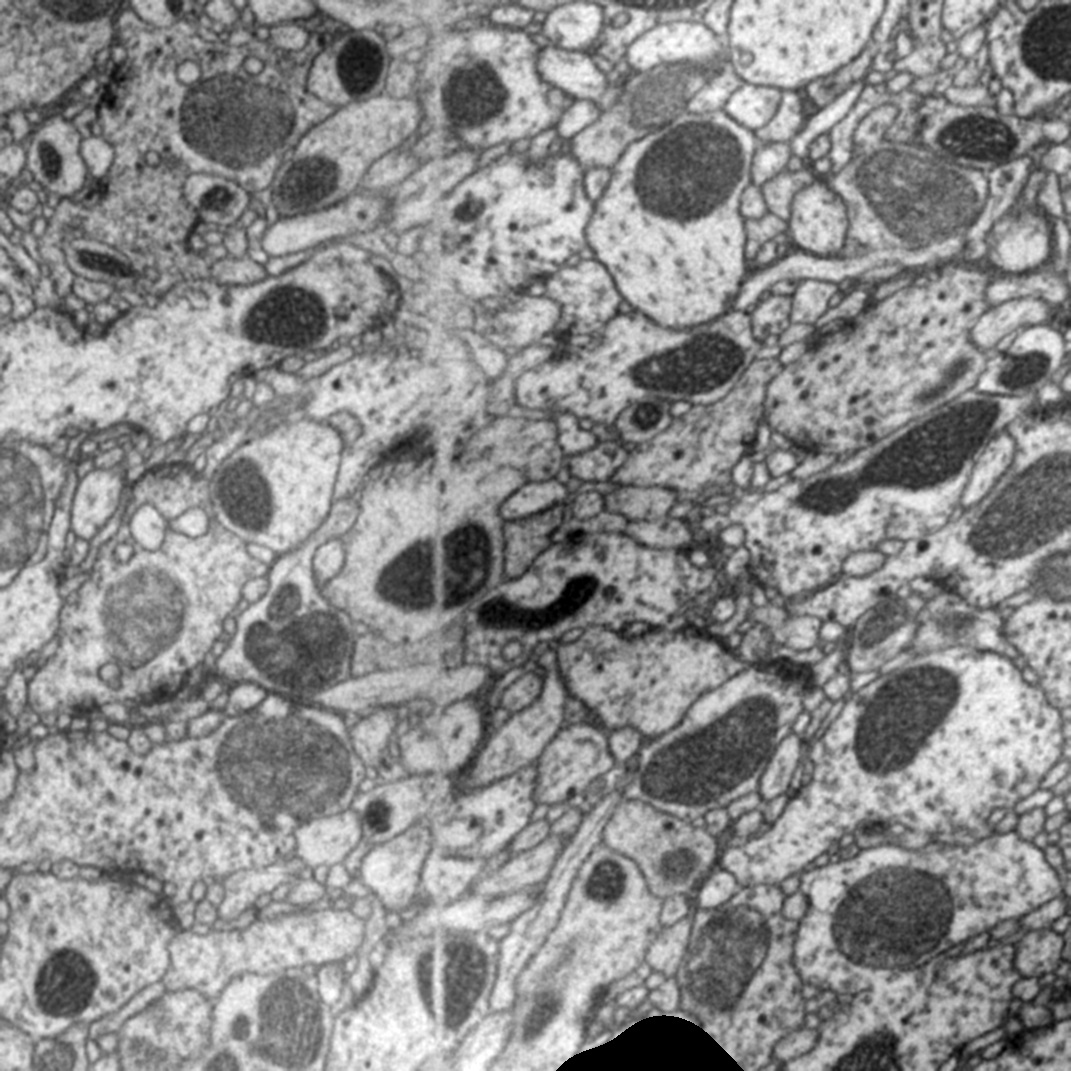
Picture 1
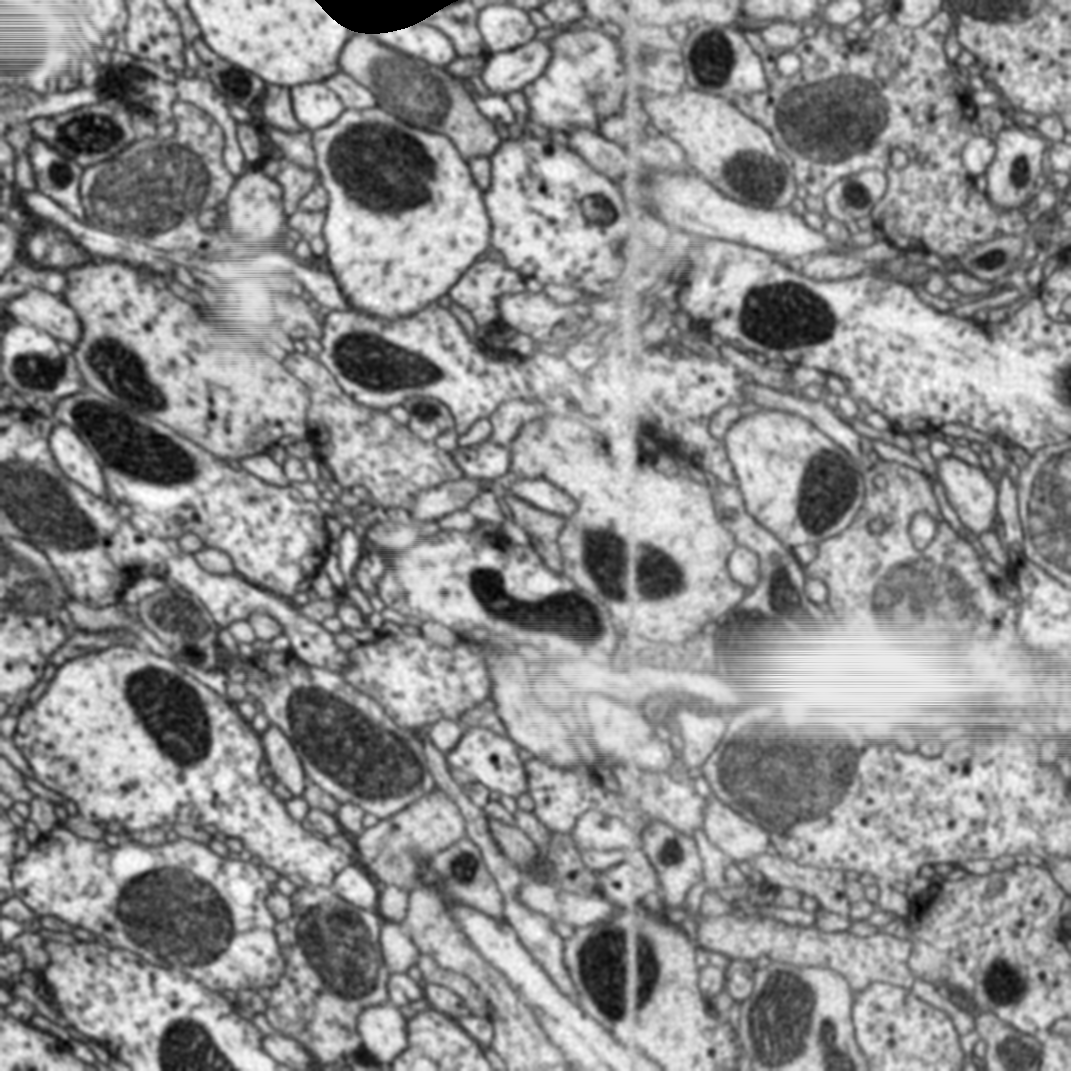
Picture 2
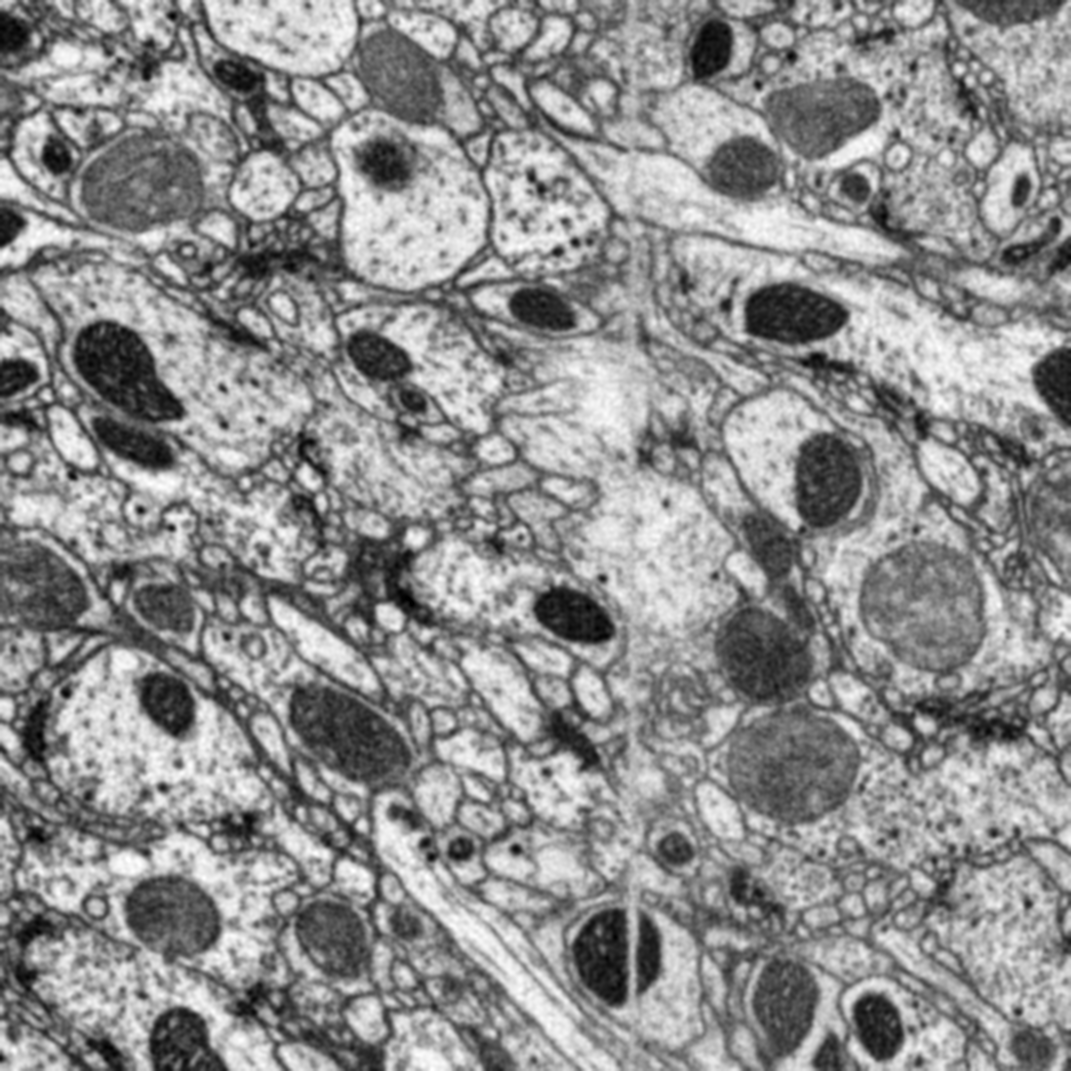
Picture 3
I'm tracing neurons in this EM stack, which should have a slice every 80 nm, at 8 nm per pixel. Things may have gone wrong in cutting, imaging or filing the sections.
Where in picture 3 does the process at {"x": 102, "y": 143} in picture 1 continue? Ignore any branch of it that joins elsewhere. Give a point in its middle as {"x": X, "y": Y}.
{"x": 986, "y": 148}

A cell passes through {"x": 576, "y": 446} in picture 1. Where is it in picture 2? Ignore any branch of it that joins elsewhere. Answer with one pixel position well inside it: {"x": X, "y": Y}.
{"x": 506, "y": 420}

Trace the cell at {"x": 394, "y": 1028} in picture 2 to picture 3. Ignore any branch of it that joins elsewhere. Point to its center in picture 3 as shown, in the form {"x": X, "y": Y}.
{"x": 365, "y": 1015}

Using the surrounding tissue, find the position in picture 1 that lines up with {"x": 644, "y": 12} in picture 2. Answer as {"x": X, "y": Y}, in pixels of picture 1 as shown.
{"x": 426, "y": 12}

